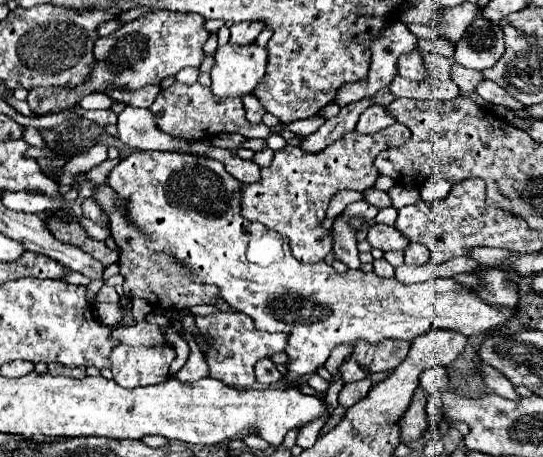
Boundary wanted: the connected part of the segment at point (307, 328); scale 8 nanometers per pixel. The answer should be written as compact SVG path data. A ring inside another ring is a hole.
M132 152L128 158L124 158L106 178L104 182L106 186L110 186L116 194L118 194L118 202L120 206L124 208L124 214L128 218L130 224L134 224L146 238L148 238L148 250L154 252L154 254L168 254L170 258L174 258L176 262L180 262L188 272L194 274L194 280L196 282L204 282L204 284L214 284L218 286L220 290L220 298L224 298L236 312L244 312L248 314L256 328L258 330L266 330L266 332L284 332L288 334L288 344L284 348L284 352L288 354L288 374L282 378L284 384L292 386L300 376L304 374L310 374L314 372L316 368L320 368L330 352L334 350L336 344L356 344L358 340L368 340L372 344L384 340L384 338L400 338L400 340L408 340L412 342L416 336L428 332L428 330L434 330L434 328L446 328L446 330L456 330L464 336L472 336L472 334L482 334L490 328L496 328L508 320L512 320L516 316L516 310L518 308L502 308L502 306L496 306L496 304L488 304L486 300L482 300L472 288L468 286L462 286L458 284L454 278L434 278L434 280L428 280L428 282L422 282L422 284L402 284L398 282L396 278L380 278L376 276L374 272L362 272L362 270L346 270L344 274L332 270L332 266L328 266L326 262L318 262L318 264L304 264L304 262L298 262L292 252L290 252L290 244L284 236L268 230L266 226L258 224L258 222L248 222L242 214L240 214L240 182L236 178L232 178L226 170L224 170L224 164L218 162L218 160L212 160L212 158L206 158L206 156L190 156L190 154L182 154L182 152Z

